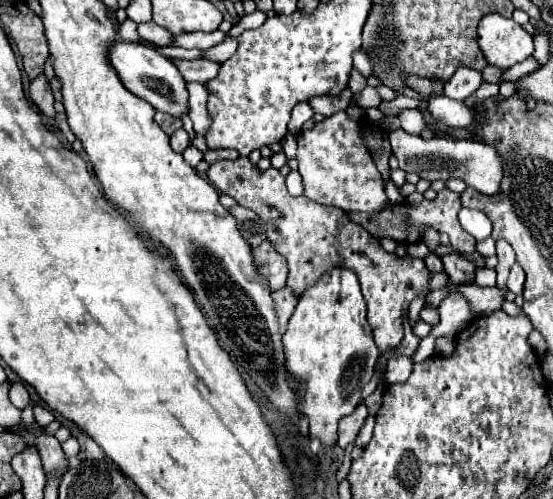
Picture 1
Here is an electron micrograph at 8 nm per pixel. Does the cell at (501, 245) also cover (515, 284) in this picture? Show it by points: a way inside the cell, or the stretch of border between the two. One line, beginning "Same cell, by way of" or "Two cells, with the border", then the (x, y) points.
Two cells, with the border (507, 289), (506, 284), (507, 279), (509, 278), (510, 270), (512, 269), (512, 266), (515, 263), (517, 263)

